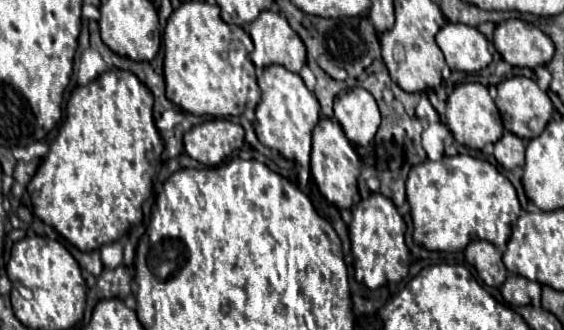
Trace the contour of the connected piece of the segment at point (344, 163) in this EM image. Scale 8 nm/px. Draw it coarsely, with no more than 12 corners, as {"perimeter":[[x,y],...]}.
{"perimeter":[[337,119],[312,133],[319,191],[349,209],[362,163]]}

